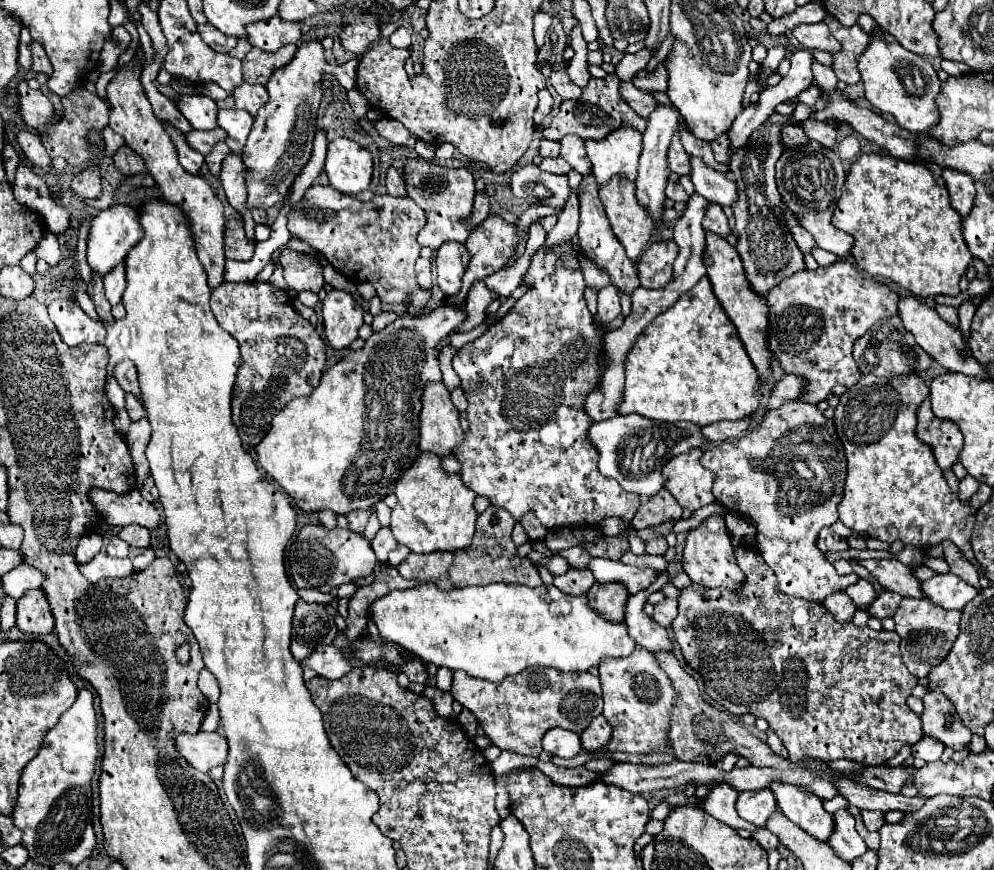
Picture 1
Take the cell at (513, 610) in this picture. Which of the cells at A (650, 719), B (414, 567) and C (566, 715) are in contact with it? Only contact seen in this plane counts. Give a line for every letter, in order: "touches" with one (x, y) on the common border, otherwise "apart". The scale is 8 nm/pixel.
A: touches (616, 657)
B: touches (437, 585)
C: touches (518, 672)

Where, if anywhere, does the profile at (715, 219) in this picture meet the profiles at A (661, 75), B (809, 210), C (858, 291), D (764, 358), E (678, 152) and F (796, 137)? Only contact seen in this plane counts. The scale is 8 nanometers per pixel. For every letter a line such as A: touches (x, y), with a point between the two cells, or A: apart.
A: apart
B: apart
C: apart
D: touches (715, 232)
E: apart
F: apart

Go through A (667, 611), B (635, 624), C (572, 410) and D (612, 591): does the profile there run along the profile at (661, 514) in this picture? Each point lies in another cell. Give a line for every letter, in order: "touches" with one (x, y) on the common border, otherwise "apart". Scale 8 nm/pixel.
A: apart
B: apart
C: touches (635, 513)
D: apart

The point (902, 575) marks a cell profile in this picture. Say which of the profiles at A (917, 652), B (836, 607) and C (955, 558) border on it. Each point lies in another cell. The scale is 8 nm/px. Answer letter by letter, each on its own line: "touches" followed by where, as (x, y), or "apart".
A: touches (912, 597)
B: apart
C: apart

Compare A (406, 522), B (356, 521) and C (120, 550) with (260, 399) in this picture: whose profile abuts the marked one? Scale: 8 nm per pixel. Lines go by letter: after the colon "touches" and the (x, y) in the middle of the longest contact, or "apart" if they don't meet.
A: apart
B: apart
C: apart

